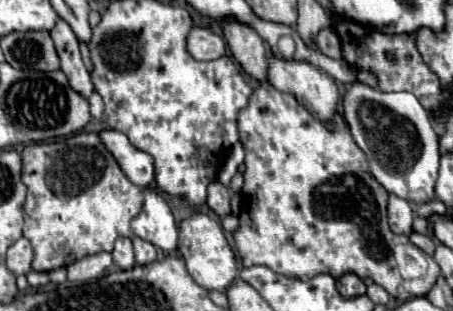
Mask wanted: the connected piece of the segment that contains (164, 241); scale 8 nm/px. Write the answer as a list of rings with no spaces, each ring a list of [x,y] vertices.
[[[149,186],[143,188],[143,194],[145,194],[143,208],[137,214],[137,218],[133,218],[131,222],[133,234],[155,244],[167,254],[175,252],[177,250],[177,224],[175,224],[169,204],[159,192],[155,192]]]

